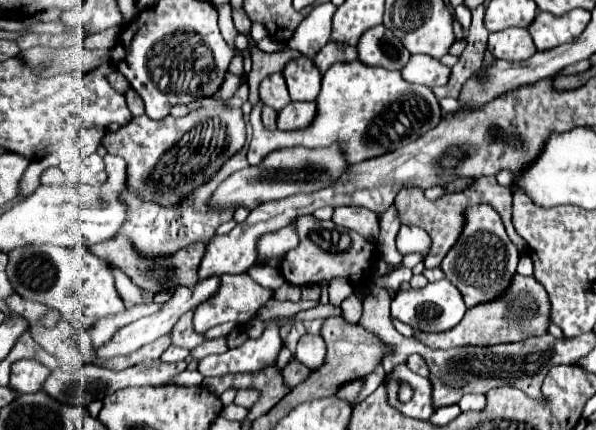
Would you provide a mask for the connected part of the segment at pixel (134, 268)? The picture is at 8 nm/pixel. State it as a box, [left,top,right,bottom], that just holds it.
[89,237,205,291]

